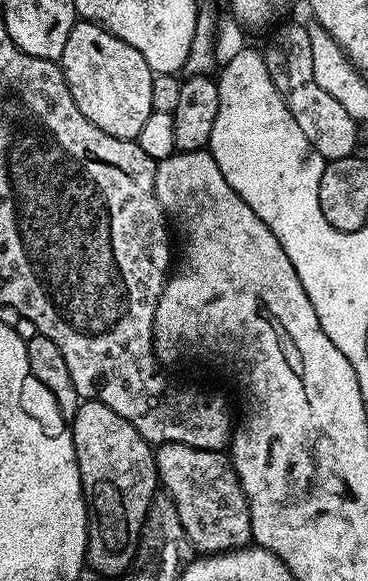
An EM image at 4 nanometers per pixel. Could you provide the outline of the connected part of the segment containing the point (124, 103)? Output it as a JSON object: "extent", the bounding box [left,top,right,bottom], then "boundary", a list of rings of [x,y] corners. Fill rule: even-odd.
{"extent":[61,19,153,138],"boundary":[[[80,19],[73,30],[69,30],[61,67],[69,94],[73,94],[73,102],[77,102],[77,110],[81,110],[93,126],[105,130],[105,134],[113,134],[113,138],[139,138],[147,119],[153,116],[153,73],[145,58],[141,58],[129,42],[117,38],[93,20]]]}

